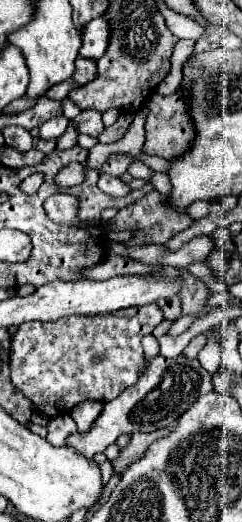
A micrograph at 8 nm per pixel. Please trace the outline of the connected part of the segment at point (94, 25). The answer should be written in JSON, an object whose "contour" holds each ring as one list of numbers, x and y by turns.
{"contour":[[105,16,91,20,83,28,81,40,83,40,83,46,79,50,79,56,99,60,105,54,105,48,109,46,109,22,105,20]]}

